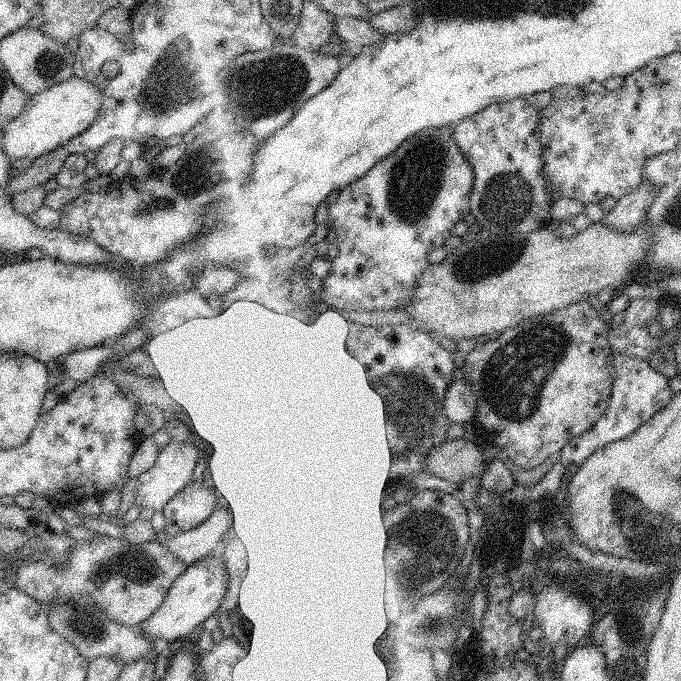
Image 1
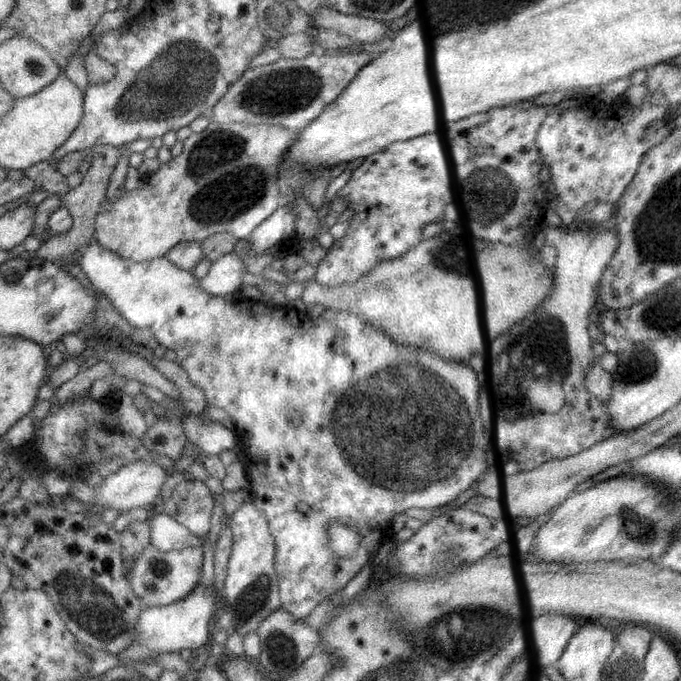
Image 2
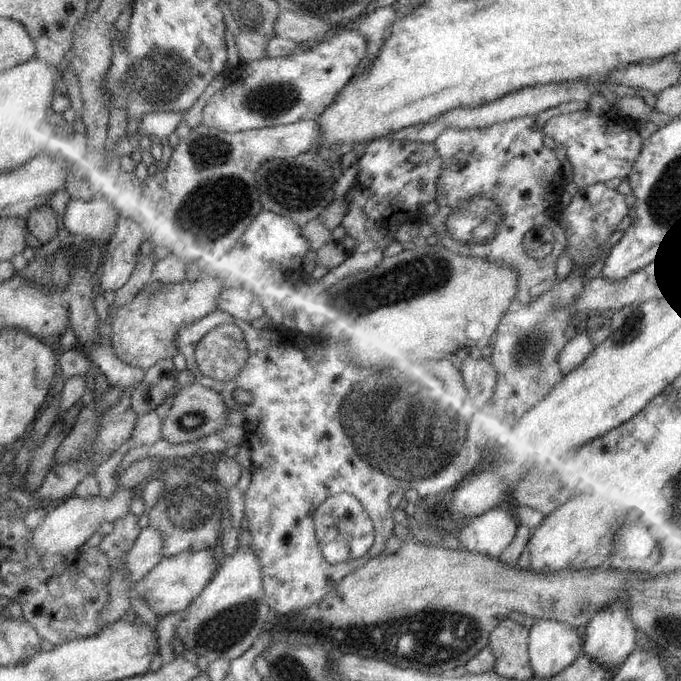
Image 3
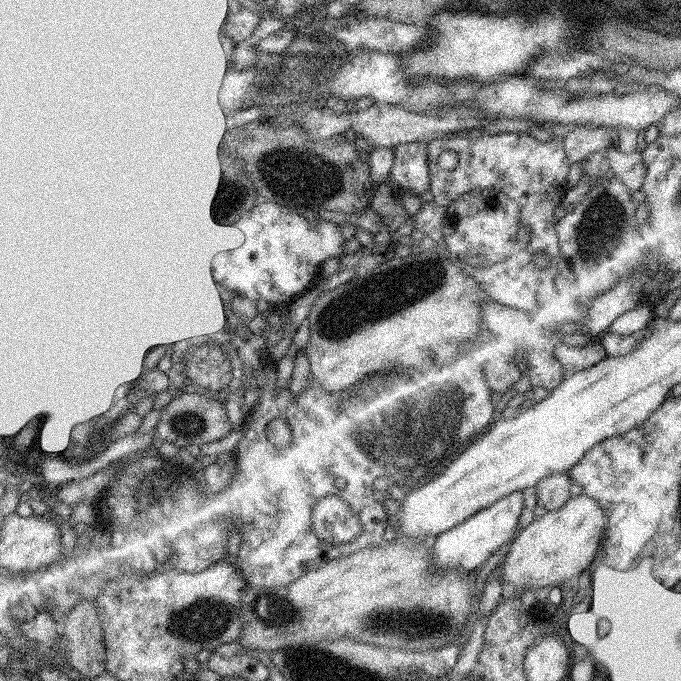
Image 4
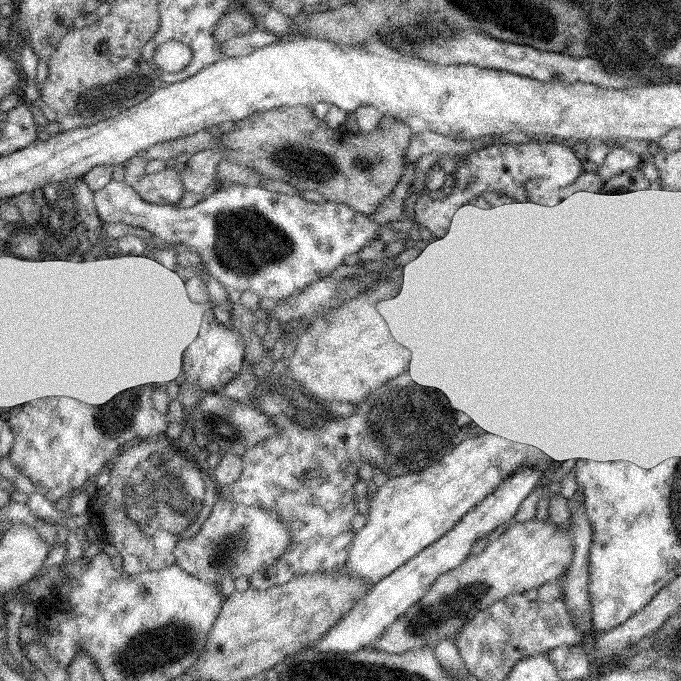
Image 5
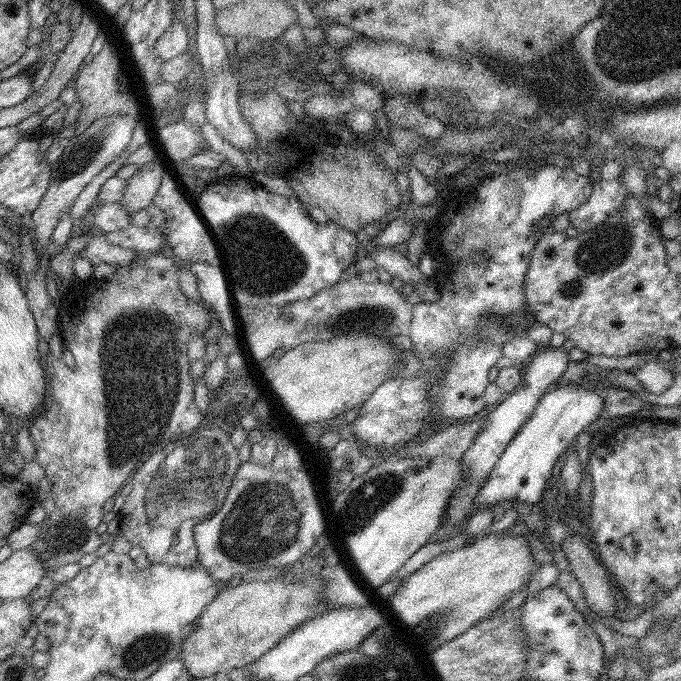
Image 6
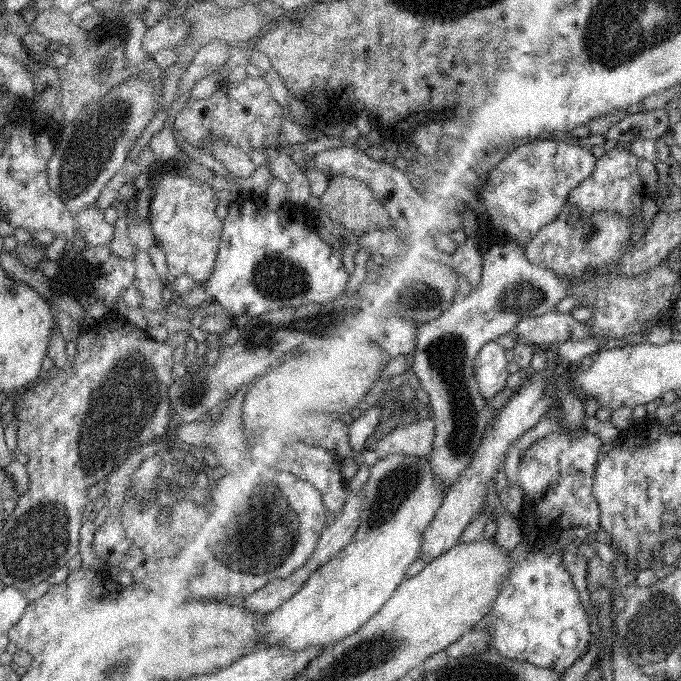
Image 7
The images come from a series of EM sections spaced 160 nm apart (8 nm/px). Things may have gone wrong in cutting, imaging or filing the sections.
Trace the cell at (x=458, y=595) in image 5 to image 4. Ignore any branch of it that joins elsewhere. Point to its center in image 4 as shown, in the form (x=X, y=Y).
(x=552, y=550)

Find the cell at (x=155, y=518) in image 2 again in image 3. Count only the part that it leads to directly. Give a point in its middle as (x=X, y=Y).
(x=147, y=552)

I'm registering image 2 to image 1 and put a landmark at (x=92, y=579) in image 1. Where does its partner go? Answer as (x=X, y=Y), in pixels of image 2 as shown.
(x=106, y=569)

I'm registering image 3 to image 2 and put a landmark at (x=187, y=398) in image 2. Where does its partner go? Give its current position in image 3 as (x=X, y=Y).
(x=200, y=400)

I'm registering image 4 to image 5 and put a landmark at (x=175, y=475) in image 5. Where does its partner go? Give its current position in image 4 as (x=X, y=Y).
(x=173, y=476)

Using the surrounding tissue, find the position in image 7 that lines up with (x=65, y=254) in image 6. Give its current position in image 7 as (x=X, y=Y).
(x=83, y=285)

